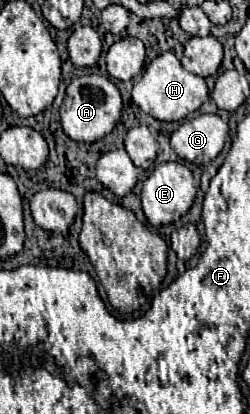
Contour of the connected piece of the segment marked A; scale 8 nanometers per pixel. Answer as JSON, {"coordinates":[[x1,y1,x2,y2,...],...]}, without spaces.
{"coordinates":[[101,75,77,77,67,85,65,99,63,99,63,105,61,105,59,113,61,113,63,131,71,139,83,141,83,143,93,143,93,141,105,137,107,133,111,133,113,127,117,125,119,117,121,117,119,89,109,79,105,79]]}

